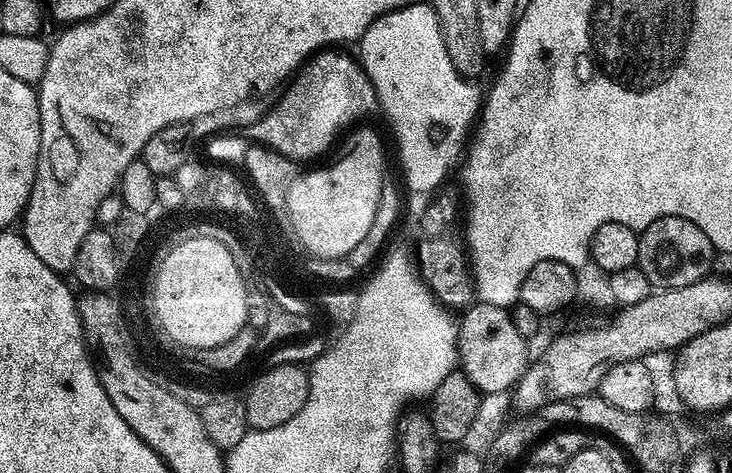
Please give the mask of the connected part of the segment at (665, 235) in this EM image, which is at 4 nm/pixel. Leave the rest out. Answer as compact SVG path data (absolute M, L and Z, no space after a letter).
M667 216L650 222L639 233L638 258L636 263L650 278L653 289L690 286L703 280L713 271L712 256L714 249L710 238L694 222L681 216Z

